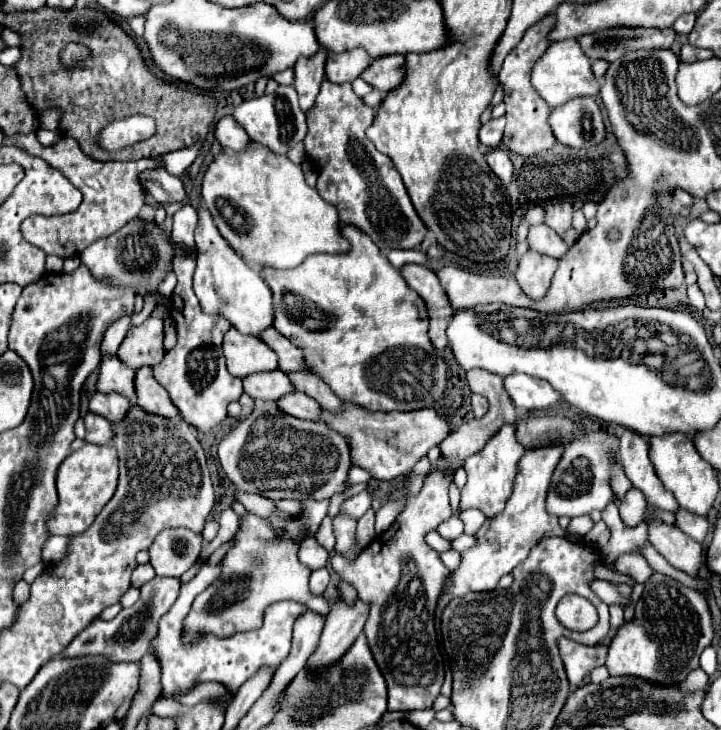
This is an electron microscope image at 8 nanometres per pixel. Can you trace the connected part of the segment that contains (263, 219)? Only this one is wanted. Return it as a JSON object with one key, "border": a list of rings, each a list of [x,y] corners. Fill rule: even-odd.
{"border":[[[252,142],[242,152],[220,152],[208,166],[202,182],[202,200],[210,210],[222,238],[256,270],[272,268],[286,270],[300,266],[310,254],[342,254],[350,250],[350,242],[342,236],[338,210],[320,198],[320,194],[306,184],[300,166],[286,156],[270,152],[266,146]],[[216,198],[226,198],[232,206],[244,210],[248,218],[248,232],[238,234],[220,216],[214,206]]]}

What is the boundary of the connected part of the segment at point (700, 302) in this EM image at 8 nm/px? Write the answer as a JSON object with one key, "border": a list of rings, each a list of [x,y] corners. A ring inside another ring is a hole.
{"border":[[[692,284],[688,286],[688,298],[690,298],[690,304],[696,308],[696,310],[704,310],[704,294],[702,290],[698,288],[698,284]]]}

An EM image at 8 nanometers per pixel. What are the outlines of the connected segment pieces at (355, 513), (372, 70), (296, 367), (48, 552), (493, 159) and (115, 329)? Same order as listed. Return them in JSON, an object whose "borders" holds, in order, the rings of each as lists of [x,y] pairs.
{"borders":[[[[364,490],[364,492],[348,498],[348,500],[342,504],[340,510],[344,510],[344,514],[350,514],[352,518],[360,518],[360,516],[362,516],[366,510],[370,510],[370,508],[372,508],[372,494],[370,494],[368,490]]],[[[392,54],[392,56],[376,58],[376,60],[372,60],[368,70],[364,70],[364,74],[360,78],[364,82],[372,84],[376,90],[388,94],[404,82],[404,56]]],[[[268,328],[264,330],[264,334],[260,336],[280,358],[280,370],[282,372],[300,372],[300,370],[308,370],[304,366],[304,352],[300,348],[296,348],[288,338],[284,338],[276,328]]],[[[52,536],[48,538],[50,542],[44,544],[44,562],[46,564],[56,564],[66,556],[68,544],[70,544],[70,536]]],[[[492,150],[492,152],[486,156],[486,160],[488,160],[488,166],[492,168],[492,172],[494,172],[504,184],[508,184],[510,178],[512,178],[512,162],[510,162],[508,154],[506,154],[504,150]]],[[[120,318],[116,320],[104,334],[104,340],[102,340],[102,356],[104,354],[116,354],[120,342],[124,340],[124,334],[128,332],[130,328],[130,318]]]]}

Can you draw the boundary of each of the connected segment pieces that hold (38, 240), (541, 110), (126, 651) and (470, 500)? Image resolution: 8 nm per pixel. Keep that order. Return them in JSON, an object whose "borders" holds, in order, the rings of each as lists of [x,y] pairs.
{"borders":[[[[34,134],[12,136],[8,140],[12,140],[12,144],[26,148],[30,154],[40,156],[50,166],[64,172],[64,176],[76,188],[80,188],[80,192],[84,196],[80,208],[70,212],[70,214],[50,216],[50,218],[36,214],[36,216],[28,216],[22,222],[22,234],[30,244],[42,248],[46,254],[56,254],[60,258],[78,256],[92,242],[114,234],[126,222],[138,218],[138,212],[146,204],[146,192],[140,184],[140,174],[146,172],[146,170],[162,168],[158,164],[158,160],[154,160],[154,158],[144,158],[144,160],[138,160],[138,162],[114,162],[114,160],[112,162],[100,162],[100,160],[86,156],[82,152],[80,144],[76,140],[70,140],[70,138],[64,138],[58,144],[46,146],[46,148],[38,142],[38,138]]],[[[546,16],[544,20],[534,24],[530,30],[526,30],[522,42],[506,56],[498,75],[498,80],[504,86],[506,120],[508,120],[506,130],[504,130],[504,144],[508,150],[522,154],[522,156],[534,156],[540,150],[552,148],[552,144],[556,142],[556,138],[548,126],[550,106],[536,94],[534,86],[530,84],[530,70],[550,44],[546,34],[552,30],[552,24],[554,24],[554,16]]],[[[156,576],[154,580],[146,582],[140,588],[140,600],[124,608],[116,618],[112,620],[100,620],[96,618],[90,626],[86,626],[72,642],[66,646],[62,658],[84,658],[84,656],[104,656],[110,662],[140,662],[142,656],[148,652],[148,646],[152,638],[156,638],[158,620],[172,608],[180,594],[180,580],[178,578],[162,578]]],[[[504,424],[500,428],[500,432],[484,446],[484,450],[480,454],[474,454],[464,462],[464,468],[468,472],[468,480],[466,480],[466,486],[462,488],[462,500],[460,500],[458,512],[468,510],[468,508],[478,508],[488,518],[492,518],[504,510],[504,504],[510,498],[512,488],[514,488],[518,460],[524,454],[524,446],[516,440],[514,432],[516,432],[514,424]]]]}

